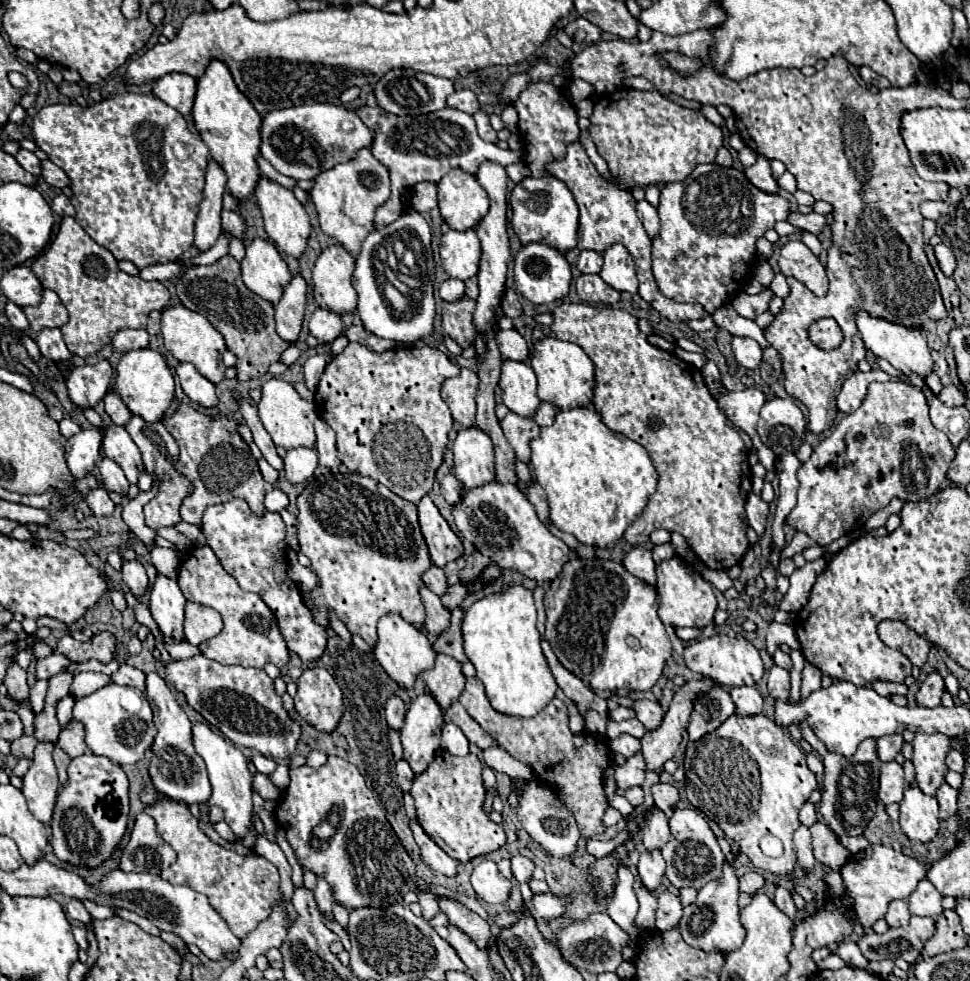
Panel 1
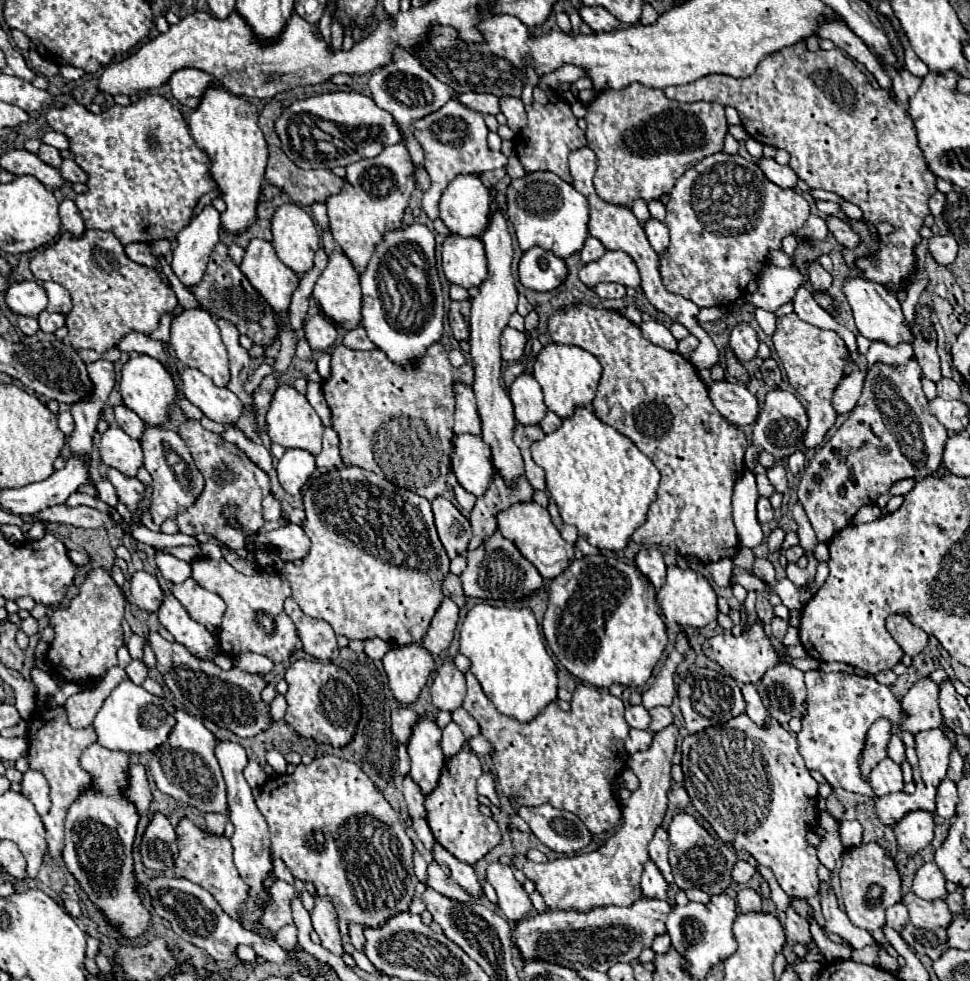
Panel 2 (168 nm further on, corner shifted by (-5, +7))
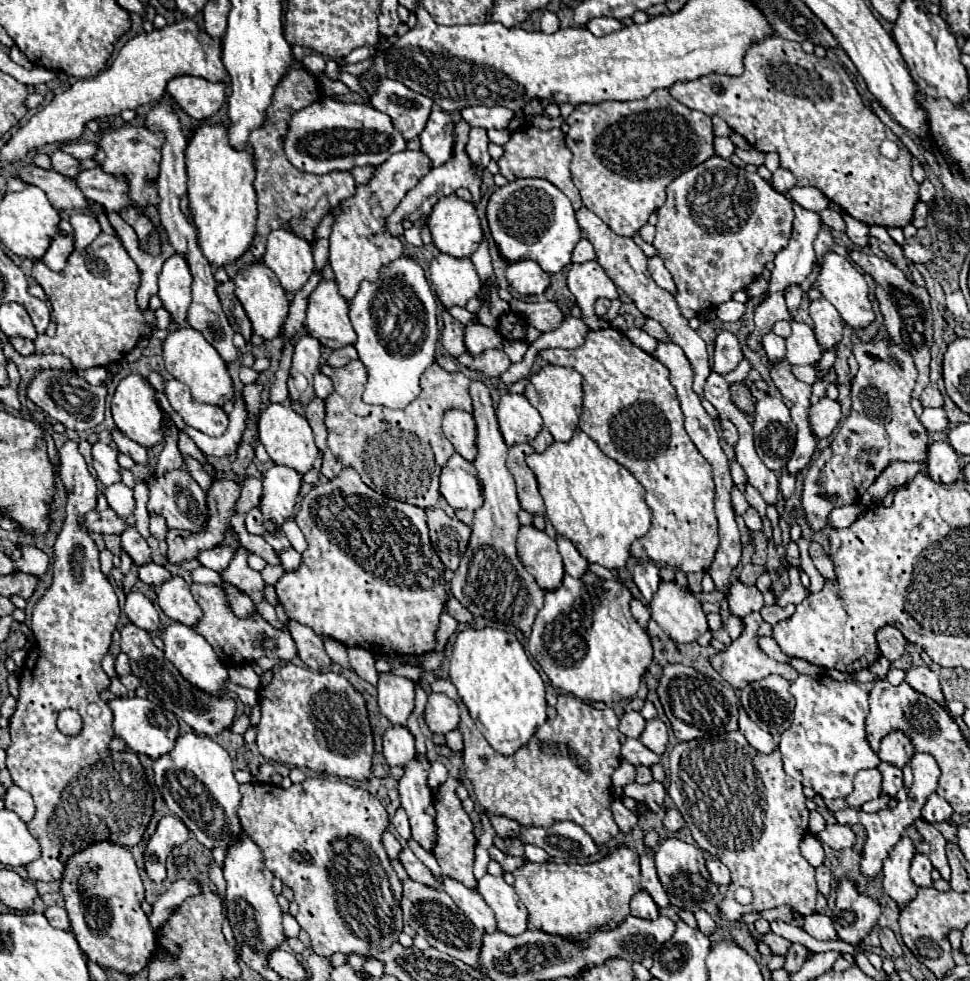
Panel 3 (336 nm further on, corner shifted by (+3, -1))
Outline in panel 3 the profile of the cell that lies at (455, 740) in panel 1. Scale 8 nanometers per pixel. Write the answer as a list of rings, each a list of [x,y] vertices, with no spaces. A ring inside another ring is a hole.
[[[432,763],[430,773],[428,773],[428,787],[432,789],[432,793],[438,791],[438,787],[448,779],[448,769],[442,763]]]

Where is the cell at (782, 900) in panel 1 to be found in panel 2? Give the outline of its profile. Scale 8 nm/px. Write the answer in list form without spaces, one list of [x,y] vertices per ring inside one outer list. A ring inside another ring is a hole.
[[[788,905],[788,909],[786,909],[786,925],[784,925],[784,929],[786,929],[788,939],[794,939],[796,943],[808,945],[810,951],[818,951],[818,947],[816,947],[816,943],[814,943],[814,939],[810,935],[810,929],[808,929],[808,921],[802,915],[798,915],[792,905]]]

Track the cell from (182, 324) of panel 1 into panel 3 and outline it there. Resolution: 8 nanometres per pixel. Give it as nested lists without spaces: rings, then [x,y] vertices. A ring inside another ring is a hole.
[[[180,327],[180,329],[172,331],[164,341],[162,357],[164,357],[166,371],[174,379],[186,383],[192,391],[192,397],[198,403],[222,407],[226,401],[234,399],[234,387],[232,387],[232,379],[230,379],[230,373],[226,369],[224,359],[218,355],[218,351],[196,329]]]

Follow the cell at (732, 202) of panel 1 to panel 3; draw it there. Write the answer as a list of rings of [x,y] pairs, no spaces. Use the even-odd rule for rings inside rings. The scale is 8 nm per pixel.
[[[718,155],[676,177],[666,187],[666,203],[656,213],[658,223],[652,245],[658,249],[678,287],[676,303],[686,319],[696,317],[702,309],[712,311],[720,303],[732,299],[734,291],[746,289],[762,273],[764,265],[774,261],[776,253],[788,245],[794,219],[788,197],[770,187],[758,173],[748,173]]]

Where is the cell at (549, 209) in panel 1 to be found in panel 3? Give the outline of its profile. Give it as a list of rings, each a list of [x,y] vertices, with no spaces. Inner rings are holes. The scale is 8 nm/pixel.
[[[518,179],[498,187],[488,201],[486,219],[492,239],[506,261],[532,259],[546,273],[562,271],[562,267],[570,263],[574,245],[582,237],[570,199],[544,179]]]

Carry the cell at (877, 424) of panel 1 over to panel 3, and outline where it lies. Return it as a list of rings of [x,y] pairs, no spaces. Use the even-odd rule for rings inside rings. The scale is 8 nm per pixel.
[[[858,335],[852,337],[852,353],[860,369],[852,379],[850,417],[804,477],[802,505],[810,527],[816,531],[826,525],[834,507],[856,503],[856,497],[862,497],[890,461],[926,461],[928,431],[910,407],[912,387],[918,377],[912,355],[898,343],[888,343],[886,337],[860,341]]]

